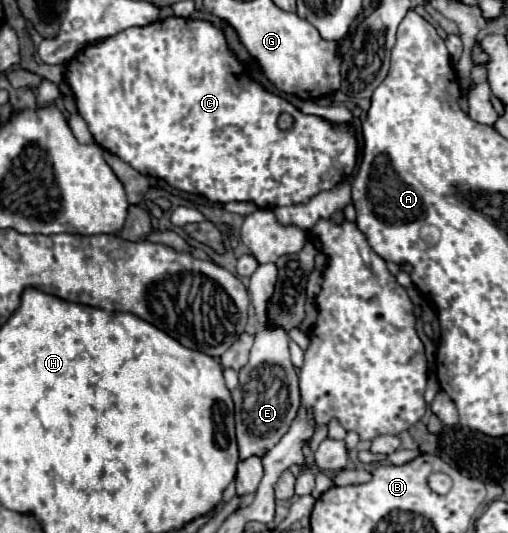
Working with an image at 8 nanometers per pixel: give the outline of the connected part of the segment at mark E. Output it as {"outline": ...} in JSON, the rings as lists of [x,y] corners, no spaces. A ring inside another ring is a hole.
{"outline":[[[260,264],[258,270],[250,276],[250,298],[258,316],[258,332],[254,334],[254,346],[250,350],[248,370],[240,370],[240,382],[232,390],[234,406],[236,406],[236,440],[240,450],[240,460],[258,454],[264,458],[270,452],[270,446],[276,446],[290,428],[290,422],[298,416],[300,410],[300,388],[298,374],[290,362],[288,354],[288,334],[286,330],[270,330],[266,326],[266,302],[270,302],[270,294],[274,294],[276,284],[276,266]]]}

